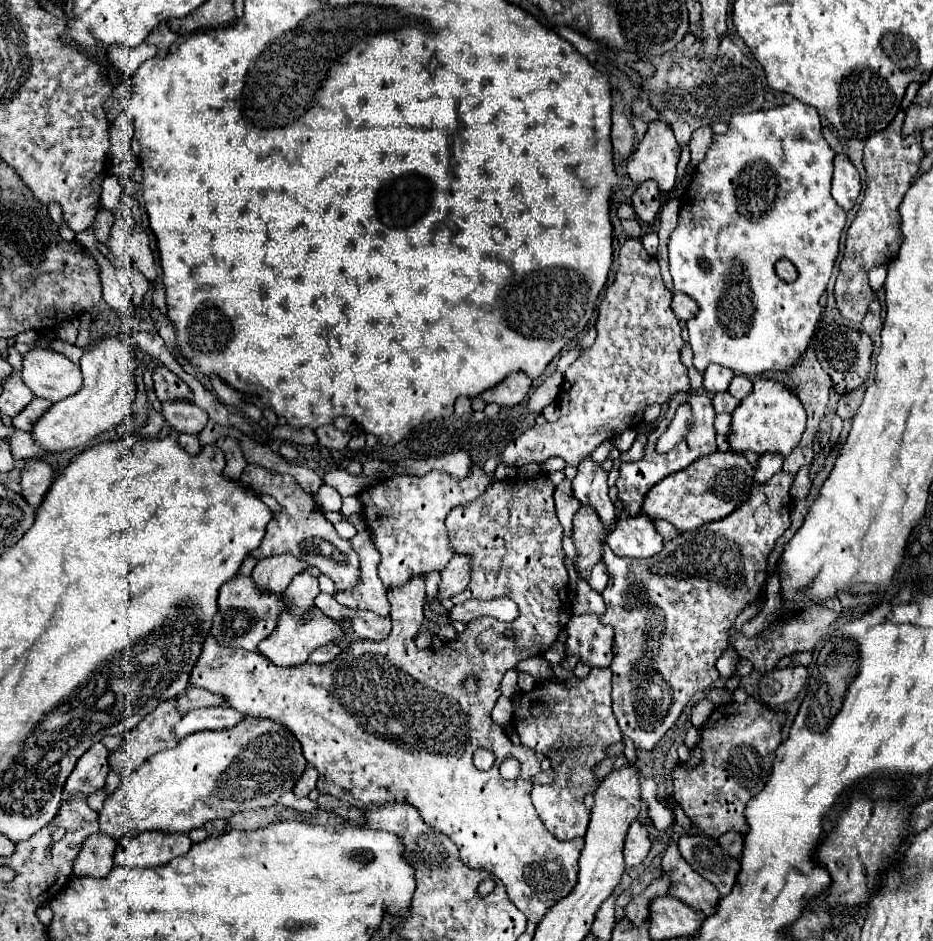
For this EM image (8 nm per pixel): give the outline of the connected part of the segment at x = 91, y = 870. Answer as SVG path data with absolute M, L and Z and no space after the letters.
M95 833L85 839L81 853L75 859L73 873L77 877L105 877L113 869L115 841L105 833Z

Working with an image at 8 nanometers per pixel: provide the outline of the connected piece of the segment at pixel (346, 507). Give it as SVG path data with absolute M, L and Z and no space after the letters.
M351 495L351 497L345 497L345 499L343 499L341 513L345 513L345 515L351 515L351 513L357 513L357 511L361 511L361 509L363 509L363 505L361 505L361 499L359 499L359 495Z

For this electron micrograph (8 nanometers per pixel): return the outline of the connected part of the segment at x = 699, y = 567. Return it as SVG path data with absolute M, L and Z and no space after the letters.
M777 473L771 481L763 485L753 485L751 497L743 503L735 513L721 521L713 521L701 525L693 533L679 533L679 537L671 539L663 545L663 551L649 559L627 559L615 557L603 541L603 563L609 571L609 585L603 591L603 599L607 605L605 615L601 617L603 625L611 625L615 629L613 639L613 713L621 727L623 737L629 737L637 749L651 751L661 737L675 725L681 711L695 691L709 689L711 683L719 677L715 669L715 661L727 647L727 641L733 639L739 655L749 659L759 673L773 671L777 661L785 655L793 655L799 651L813 651L817 643L827 635L831 625L837 621L837 613L823 611L823 607L807 609L799 619L789 619L783 627L773 633L765 633L759 637L745 637L741 631L731 635L731 627L737 615L745 605L757 599L761 585L765 583L765 567L767 557L779 535L791 525L789 519L789 487L793 475Z

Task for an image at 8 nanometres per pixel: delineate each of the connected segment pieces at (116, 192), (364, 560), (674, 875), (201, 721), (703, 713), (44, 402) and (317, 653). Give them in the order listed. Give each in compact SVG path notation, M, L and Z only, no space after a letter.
M115 175L105 177L105 181L103 181L103 191L101 191L101 207L113 211L113 209L117 209L119 199L121 199L119 179L117 179Z
M369 531L357 533L351 539L351 543L361 559L361 583L351 591L337 591L333 597L345 607L369 609L377 615L387 617L389 615L387 589L383 587L383 583L377 575L377 565L381 561L381 553L377 553L377 547L373 545Z
M675 843L667 845L663 861L661 861L661 869L663 869L663 875L667 875L671 879L669 895L673 895L679 901L703 911L705 915L713 913L713 907L719 901L717 889L713 889L713 885L709 885L709 881L705 881L681 857L681 853L679 853Z
M223 705L223 707L201 707L193 709L183 715L183 719L175 725L175 735L181 739L185 735L207 731L207 729L231 729L233 725L239 725L245 719L243 713L237 713L235 709Z
M702 699L699 700L693 707L691 712L691 722L695 727L701 727L704 725L713 713L713 709L715 709L715 705L707 700Z
M33 399L19 415L13 417L13 425L23 431L31 431L31 425L51 407L49 399Z
M327 643L327 645L323 645L323 647L319 647L319 649L315 649L311 655L309 655L309 659L307 659L307 663L327 663L327 661L333 661L335 657L337 657L337 653L339 653L341 649L339 649L339 645L337 643Z

